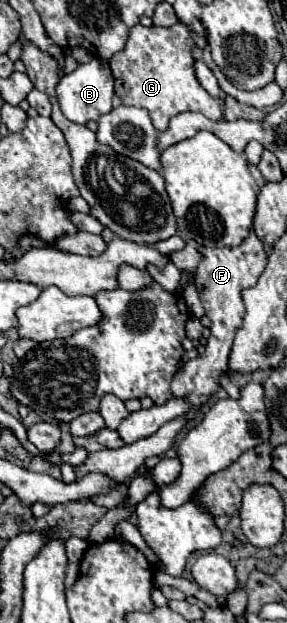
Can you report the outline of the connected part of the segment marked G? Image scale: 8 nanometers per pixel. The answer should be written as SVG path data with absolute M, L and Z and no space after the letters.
M180 22L170 28L140 26L130 30L126 46L110 58L110 68L116 80L116 94L126 106L140 106L150 112L152 124L158 132L168 130L170 118L180 112L202 112L210 120L222 118L222 108L206 90L202 90L194 72L194 38Z

